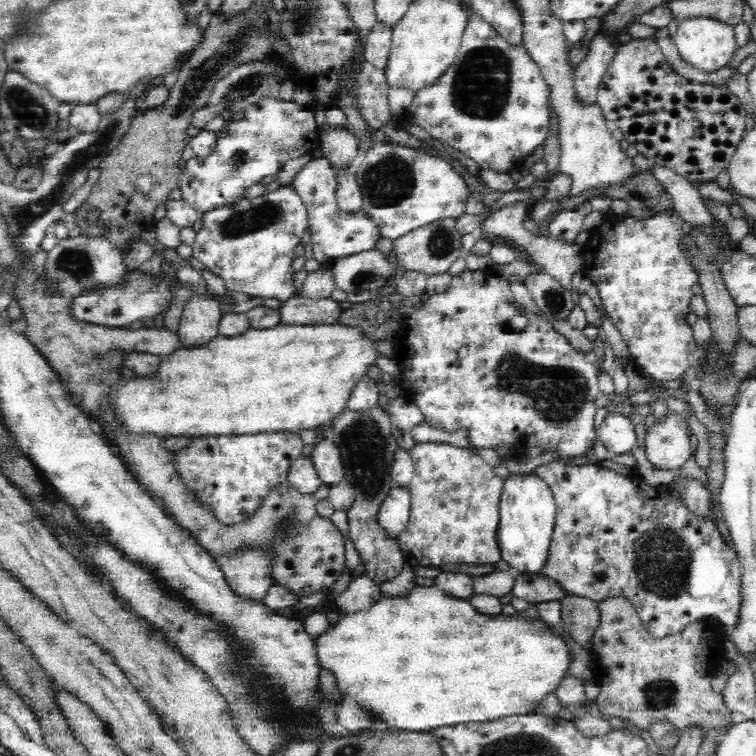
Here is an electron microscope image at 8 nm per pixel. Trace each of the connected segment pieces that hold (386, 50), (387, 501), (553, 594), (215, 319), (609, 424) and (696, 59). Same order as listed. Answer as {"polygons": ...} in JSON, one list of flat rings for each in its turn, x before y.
{"polygons":[[[376,23,367,32,363,50,365,59,378,71,384,71,391,49,391,30]],[[396,487,385,496,376,510,376,526,390,540,398,540,409,522,410,495,407,488]],[[522,571,515,572,512,594,528,602,536,603,561,601,566,595,569,595,564,586,560,586,558,582,542,572,526,573]],[[194,293,189,296,178,328,182,346,207,344,219,334,219,321,223,316,220,304,211,295]],[[608,410,596,431,596,438,603,442,610,456,628,453,636,445,634,422,622,412]],[[693,13,692,16,686,16,678,23,677,31,672,39,679,50,679,54,688,63,705,71,715,71,719,67,727,66,731,55,738,48,734,35,735,25,718,20,707,13]]]}

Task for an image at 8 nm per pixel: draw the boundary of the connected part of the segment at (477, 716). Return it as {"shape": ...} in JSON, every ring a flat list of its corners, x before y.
{"shape":[[415,585,415,588,406,595,396,596,396,598,382,595,368,608,341,613,338,620,334,624,330,623,320,636,316,639,312,637,312,644,316,649,318,666,322,670,332,672,338,692,342,696,350,694,350,698,354,698,356,706,360,707,360,713,370,714,372,720,382,722,390,728,394,726,394,728,410,730,410,732,428,732,428,730,438,730,442,726,456,726,462,722,488,722,488,720,498,720,504,716,530,714,542,696,554,691,558,680,567,675,566,668,568,668,568,649,566,649,564,641,556,633,550,633,544,625,538,622,528,622,522,614,512,616,502,614,495,617,480,614,470,598,462,599,446,594,436,585]]}

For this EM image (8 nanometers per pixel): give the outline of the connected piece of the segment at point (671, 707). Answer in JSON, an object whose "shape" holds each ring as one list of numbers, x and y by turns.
{"shape":[[623,595,606,597,599,601,599,624,589,641,592,657,593,682,600,686,595,699,599,712,618,718,626,718,646,734,648,722,665,718,678,728,688,724,701,724,706,731,714,724,720,724,724,716,730,716,730,708,723,693,712,688,710,674,704,672,704,666,698,660,698,650,702,650,702,634,706,630,707,620,690,620,680,632,663,639,655,639,646,632,635,604]]}

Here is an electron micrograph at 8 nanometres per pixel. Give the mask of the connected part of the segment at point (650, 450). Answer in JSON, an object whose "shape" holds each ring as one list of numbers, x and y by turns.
{"shape":[[666,408,646,429,644,450,648,461,662,470,682,467,692,455,690,434,686,417]]}

